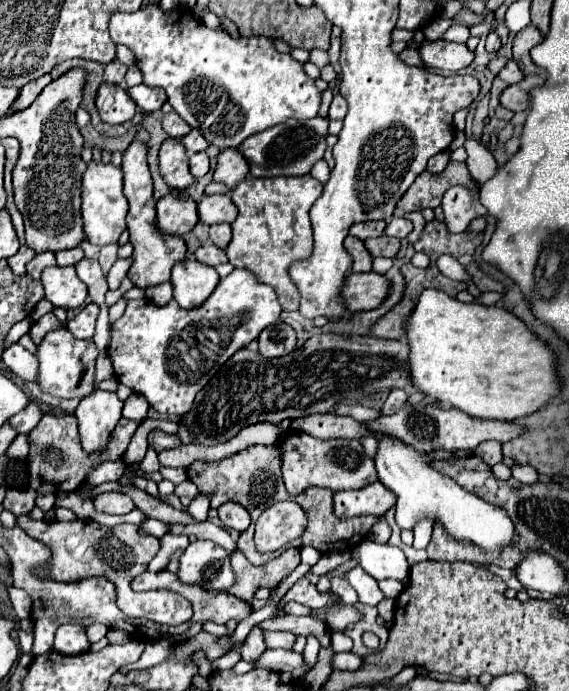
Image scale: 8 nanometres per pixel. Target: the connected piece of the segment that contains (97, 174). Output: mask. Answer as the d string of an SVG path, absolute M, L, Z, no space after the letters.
M102 161L88 163L82 183L82 221L84 221L84 235L86 241L92 245L110 245L116 243L126 229L126 213L128 201L122 193L122 169L114 167L112 163L104 165Z

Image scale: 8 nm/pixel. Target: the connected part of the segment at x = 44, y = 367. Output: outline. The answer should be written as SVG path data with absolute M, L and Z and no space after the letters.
M66 327L62 331L52 331L52 335L46 335L44 343L38 345L38 353L36 353L40 361L38 385L42 387L42 391L56 395L56 397L64 397L64 399L86 397L96 389L94 387L94 367L96 367L98 355L100 351L96 349L92 339L80 341L70 331L66 331Z

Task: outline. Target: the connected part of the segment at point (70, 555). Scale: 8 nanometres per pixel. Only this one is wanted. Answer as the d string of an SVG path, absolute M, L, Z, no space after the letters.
M30 513L16 517L16 525L20 529L24 529L26 533L32 533L34 539L42 541L48 549L50 549L50 563L48 567L36 567L34 575L38 579L54 579L60 583L74 583L74 581L82 581L82 579L90 579L90 577L106 577L108 581L112 581L116 585L116 597L118 597L118 605L134 605L134 593L130 591L130 581L140 575L144 569L148 569L148 563L154 559L154 555L160 549L160 541L154 535L148 533L140 533L138 525L132 523L120 523L116 527L102 527L96 521L90 519L74 519L74 521L32 521Z

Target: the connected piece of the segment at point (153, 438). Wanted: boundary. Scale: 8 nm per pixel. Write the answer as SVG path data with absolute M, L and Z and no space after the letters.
M156 431L156 433L150 433L148 441L150 441L150 445L152 445L156 451L164 451L164 449L170 449L170 447L178 447L178 445L180 445L180 439L168 441L164 431Z

